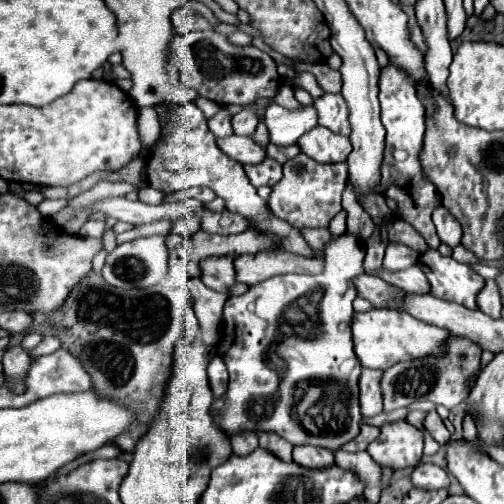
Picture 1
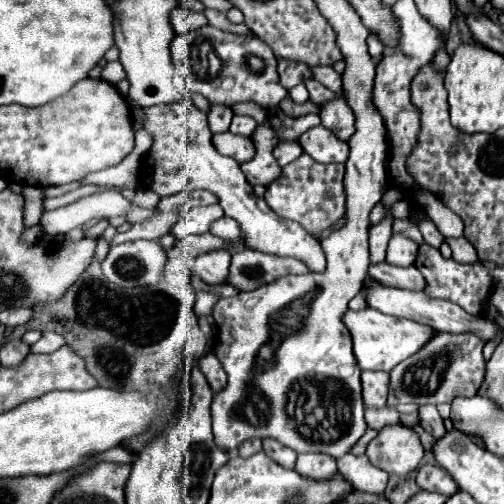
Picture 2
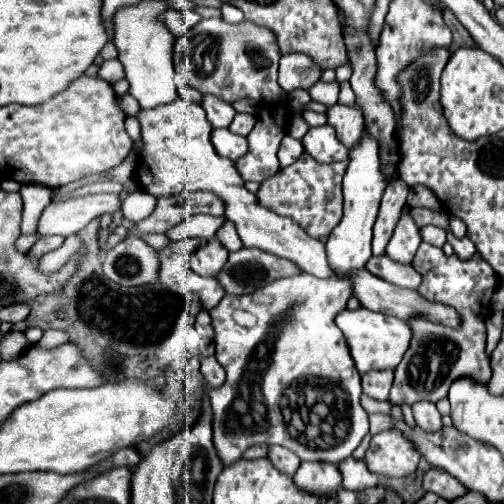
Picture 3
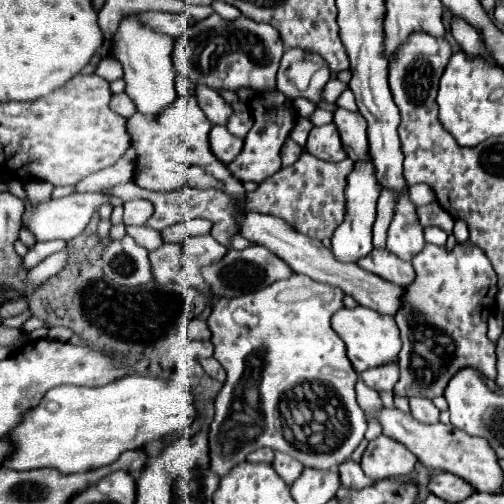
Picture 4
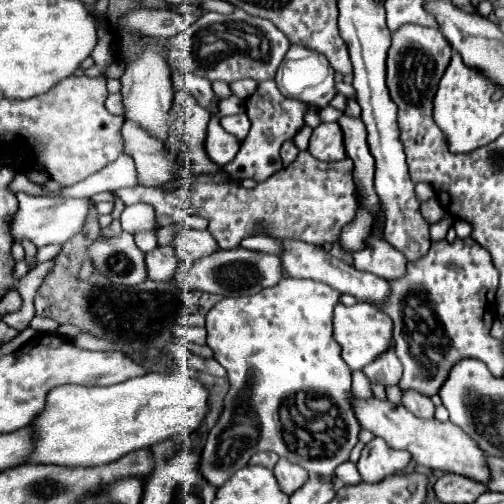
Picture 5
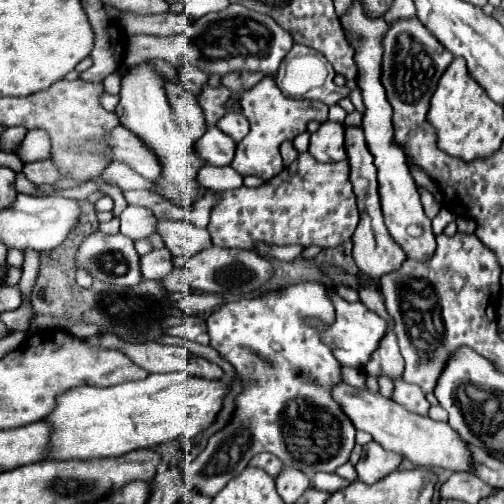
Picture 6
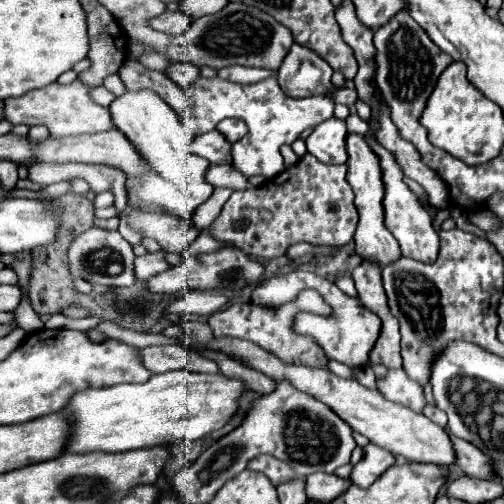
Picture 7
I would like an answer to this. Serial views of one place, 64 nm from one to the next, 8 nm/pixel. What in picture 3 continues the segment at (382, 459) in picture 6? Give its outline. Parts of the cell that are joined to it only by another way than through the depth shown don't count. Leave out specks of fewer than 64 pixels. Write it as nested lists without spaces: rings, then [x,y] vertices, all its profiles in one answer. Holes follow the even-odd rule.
[[[384,430],[370,440],[364,462],[370,472],[384,478],[408,476],[416,470],[420,454],[396,430]]]

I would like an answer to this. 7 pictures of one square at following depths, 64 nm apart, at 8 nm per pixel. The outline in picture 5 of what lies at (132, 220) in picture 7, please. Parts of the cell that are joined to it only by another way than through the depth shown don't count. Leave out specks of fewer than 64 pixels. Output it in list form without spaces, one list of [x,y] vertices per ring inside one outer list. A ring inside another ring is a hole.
[[[180,228],[176,238],[172,240],[172,246],[176,250],[178,260],[182,262],[194,262],[218,250],[218,244],[208,230],[192,230],[192,228]]]

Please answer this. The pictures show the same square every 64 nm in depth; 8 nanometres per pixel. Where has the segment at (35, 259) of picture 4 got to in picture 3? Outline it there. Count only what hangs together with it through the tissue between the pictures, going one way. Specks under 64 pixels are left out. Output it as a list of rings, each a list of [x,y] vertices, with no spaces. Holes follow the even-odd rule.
[[[48,236],[48,238],[40,238],[28,252],[28,256],[32,258],[42,258],[46,252],[52,252],[56,248],[60,248],[64,242],[64,238],[58,238],[58,236]]]

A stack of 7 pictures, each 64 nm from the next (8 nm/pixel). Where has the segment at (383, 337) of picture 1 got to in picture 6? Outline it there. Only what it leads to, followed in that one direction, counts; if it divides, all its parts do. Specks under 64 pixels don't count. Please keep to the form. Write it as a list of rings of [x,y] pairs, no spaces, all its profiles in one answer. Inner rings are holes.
[[[328,288],[328,296],[332,296],[332,304],[336,308],[336,320],[332,324],[324,324],[322,320],[316,320],[314,328],[320,328],[320,338],[322,342],[332,348],[332,354],[342,366],[352,366],[352,368],[364,368],[364,364],[370,360],[370,354],[378,348],[378,342],[386,334],[386,320],[368,310],[362,302],[346,302],[342,300],[334,288]]]

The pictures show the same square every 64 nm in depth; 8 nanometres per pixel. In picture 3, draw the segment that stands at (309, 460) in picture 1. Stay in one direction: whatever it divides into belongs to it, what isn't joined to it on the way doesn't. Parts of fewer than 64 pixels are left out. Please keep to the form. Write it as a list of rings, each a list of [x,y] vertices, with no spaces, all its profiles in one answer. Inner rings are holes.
[[[302,462],[294,474],[294,484],[304,494],[330,498],[342,486],[342,476],[336,466],[322,462]]]

